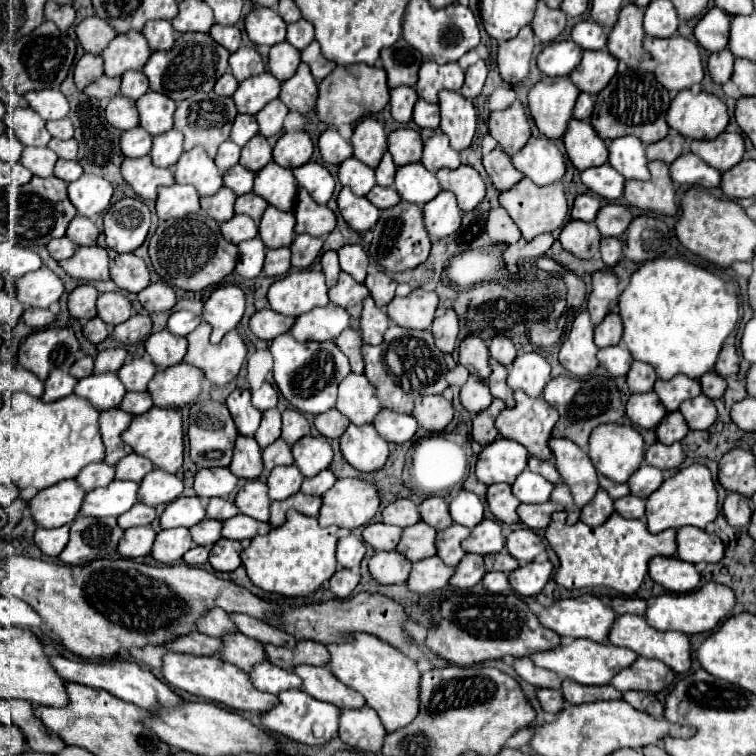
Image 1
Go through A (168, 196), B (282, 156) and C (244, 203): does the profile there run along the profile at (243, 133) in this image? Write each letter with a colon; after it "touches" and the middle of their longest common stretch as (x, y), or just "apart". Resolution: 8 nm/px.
A: apart
B: apart
C: apart

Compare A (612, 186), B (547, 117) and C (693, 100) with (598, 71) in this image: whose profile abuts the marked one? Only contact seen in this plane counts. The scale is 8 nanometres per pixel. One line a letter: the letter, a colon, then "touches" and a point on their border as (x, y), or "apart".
A: apart
B: touches (574, 84)
C: apart

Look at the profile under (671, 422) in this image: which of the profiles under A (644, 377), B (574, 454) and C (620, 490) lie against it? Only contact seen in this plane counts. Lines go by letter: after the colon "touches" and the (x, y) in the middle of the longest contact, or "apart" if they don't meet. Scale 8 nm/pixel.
A: apart
B: apart
C: apart

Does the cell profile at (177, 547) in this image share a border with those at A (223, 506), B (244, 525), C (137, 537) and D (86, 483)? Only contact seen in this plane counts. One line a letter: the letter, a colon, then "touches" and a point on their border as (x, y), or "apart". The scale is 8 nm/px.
A: apart
B: apart
C: touches (152, 544)
D: apart

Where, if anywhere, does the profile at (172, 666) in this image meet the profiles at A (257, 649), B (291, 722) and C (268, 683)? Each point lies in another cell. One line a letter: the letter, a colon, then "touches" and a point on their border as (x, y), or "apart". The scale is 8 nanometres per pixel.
A: touches (234, 664)
B: touches (272, 708)
C: touches (258, 688)

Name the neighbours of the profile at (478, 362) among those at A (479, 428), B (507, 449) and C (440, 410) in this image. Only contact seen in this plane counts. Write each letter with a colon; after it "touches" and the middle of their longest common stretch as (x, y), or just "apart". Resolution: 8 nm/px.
A: apart
B: apart
C: apart

